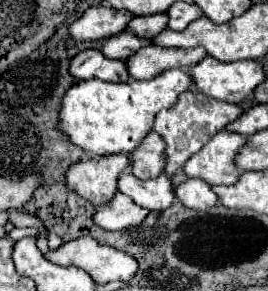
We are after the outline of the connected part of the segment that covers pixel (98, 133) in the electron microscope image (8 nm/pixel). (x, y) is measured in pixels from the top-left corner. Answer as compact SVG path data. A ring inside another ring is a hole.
M169 69L169 71L159 73L157 77L153 77L149 81L137 81L137 79L129 79L125 83L105 83L105 81L99 81L99 79L75 81L67 89L65 97L61 99L57 129L61 133L65 133L73 145L81 147L85 153L91 153L95 157L111 155L111 153L131 153L141 143L141 139L151 131L153 117L161 109L173 107L175 101L177 101L177 95L191 89L191 87L193 87L191 77L187 73L183 73L181 69Z

